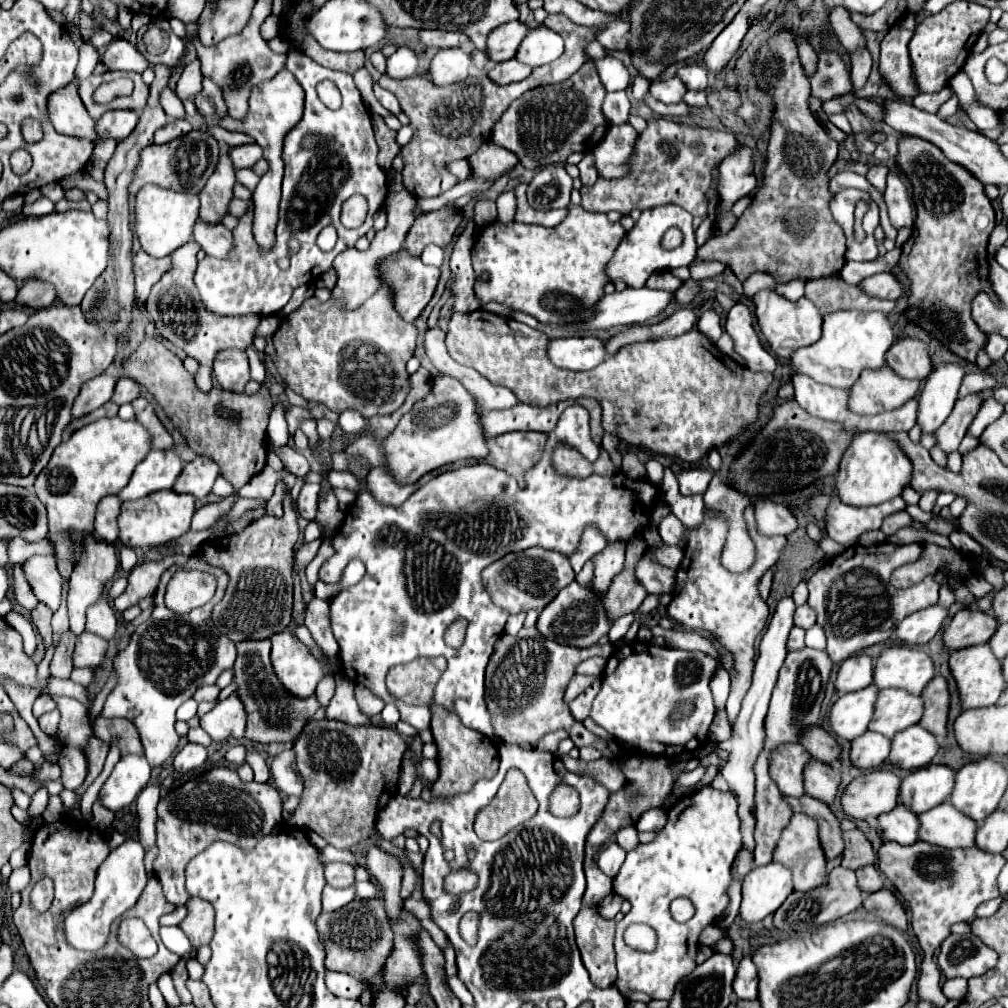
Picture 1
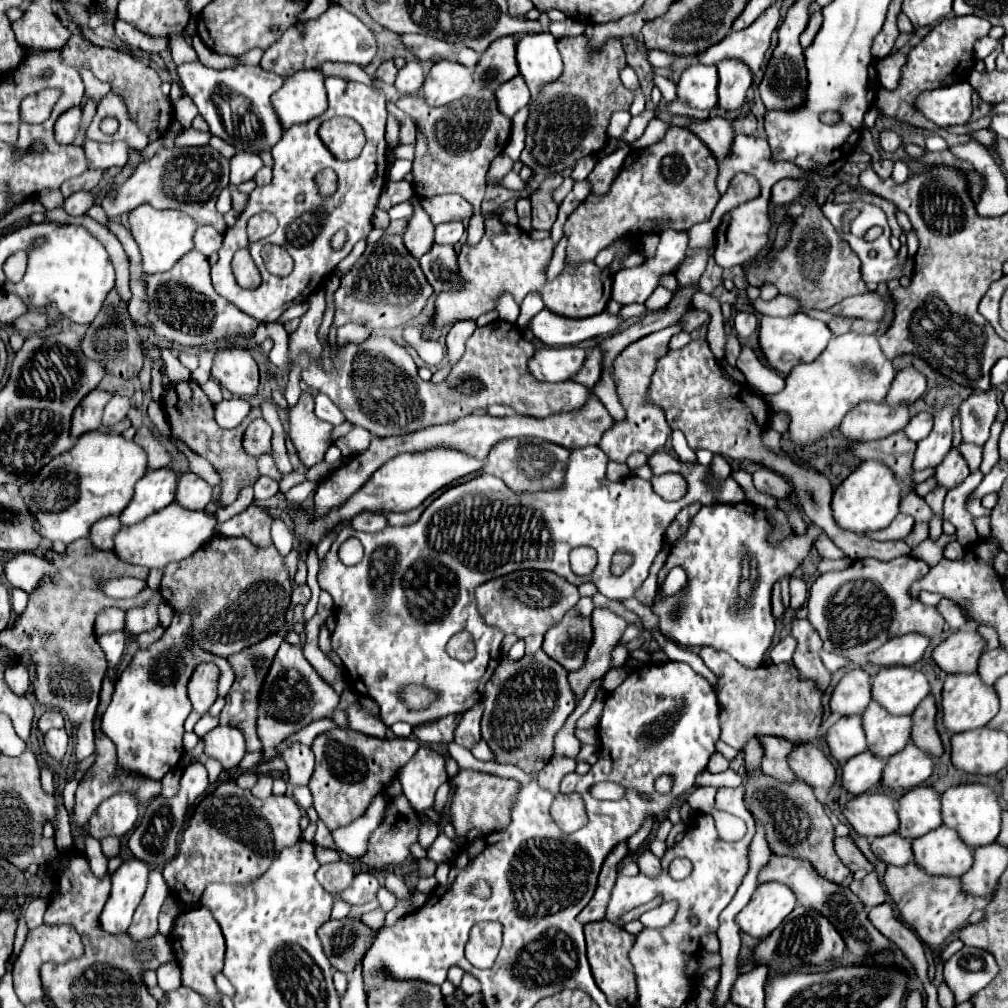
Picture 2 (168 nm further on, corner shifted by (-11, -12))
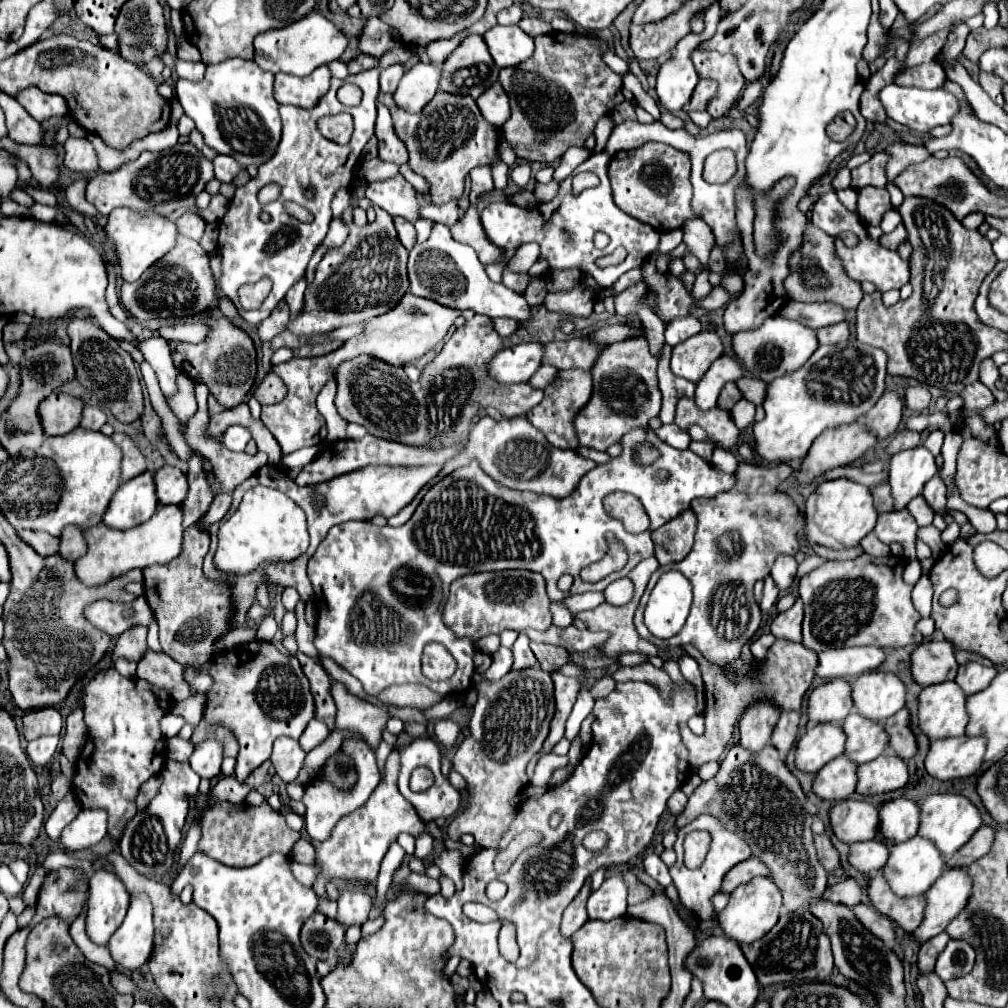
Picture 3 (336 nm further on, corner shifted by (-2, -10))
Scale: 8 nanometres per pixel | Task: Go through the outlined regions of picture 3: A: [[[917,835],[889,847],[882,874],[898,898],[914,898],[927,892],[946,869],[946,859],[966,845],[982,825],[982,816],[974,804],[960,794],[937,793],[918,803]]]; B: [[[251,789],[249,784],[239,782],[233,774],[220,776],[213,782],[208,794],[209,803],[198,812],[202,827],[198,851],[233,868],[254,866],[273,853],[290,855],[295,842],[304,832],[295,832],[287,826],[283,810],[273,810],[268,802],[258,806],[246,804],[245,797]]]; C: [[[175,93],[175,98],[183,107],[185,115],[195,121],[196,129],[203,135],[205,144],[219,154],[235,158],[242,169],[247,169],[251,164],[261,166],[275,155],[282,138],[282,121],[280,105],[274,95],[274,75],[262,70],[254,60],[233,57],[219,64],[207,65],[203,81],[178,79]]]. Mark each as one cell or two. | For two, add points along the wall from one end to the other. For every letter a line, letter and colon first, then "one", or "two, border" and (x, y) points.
A: two, border (916, 835), (926, 838), (946, 858)
B: two, border (244, 803), (232, 804), (229, 801), (220, 801), (216, 804), (209, 804)
C: one

